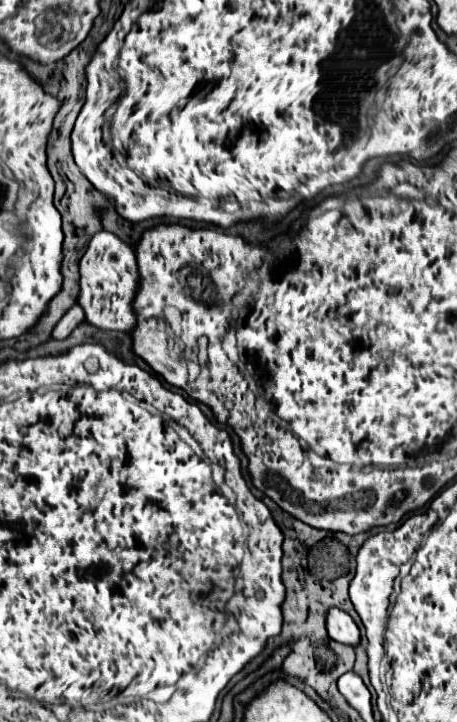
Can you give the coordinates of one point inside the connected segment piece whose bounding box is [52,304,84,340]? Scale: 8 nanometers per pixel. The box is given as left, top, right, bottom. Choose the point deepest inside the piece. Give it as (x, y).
(75, 315)

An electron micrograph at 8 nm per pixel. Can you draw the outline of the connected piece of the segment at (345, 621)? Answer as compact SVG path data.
M332 606L326 614L326 628L328 628L328 636L340 644L356 646L360 642L360 630L352 620L352 616L336 606Z

